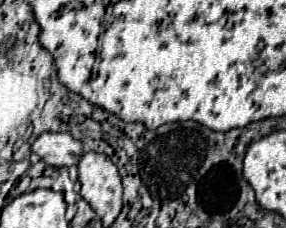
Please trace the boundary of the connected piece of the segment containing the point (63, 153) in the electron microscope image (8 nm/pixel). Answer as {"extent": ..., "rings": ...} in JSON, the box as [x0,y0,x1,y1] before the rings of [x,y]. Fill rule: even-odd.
{"extent":[32,132,84,168],"rings":[[[46,132],[36,138],[32,152],[54,168],[72,168],[78,166],[84,148],[80,140],[72,138],[66,132]]]}

